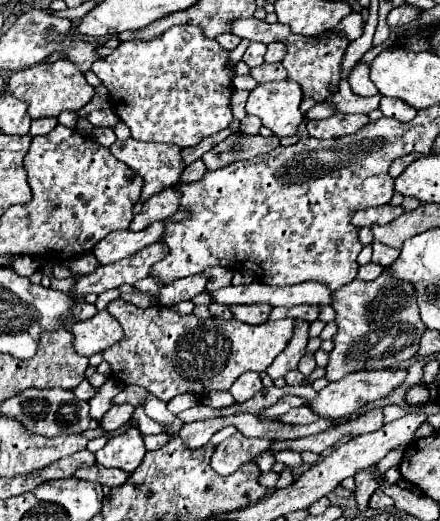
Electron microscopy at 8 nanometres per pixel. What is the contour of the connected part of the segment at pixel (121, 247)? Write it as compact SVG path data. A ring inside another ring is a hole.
M176 212L172 218L162 220L162 222L154 222L148 228L140 230L140 232L130 232L130 230L118 230L118 232L110 232L106 238L102 238L96 248L94 248L94 256L98 260L98 264L106 266L106 264L114 264L126 256L132 256L136 252L140 252L144 246L150 246L154 242L158 242L164 234L164 226L168 222L178 222L182 218L186 218L186 212Z

